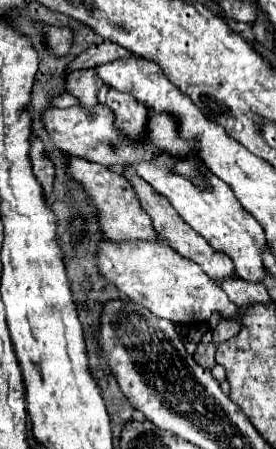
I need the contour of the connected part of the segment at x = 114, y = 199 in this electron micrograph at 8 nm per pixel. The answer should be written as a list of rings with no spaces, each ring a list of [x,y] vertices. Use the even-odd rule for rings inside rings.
[[[69,157],[69,171],[71,171],[73,179],[83,183],[83,187],[91,195],[93,203],[99,207],[101,229],[111,241],[119,241],[119,243],[121,241],[157,241],[157,231],[155,231],[149,215],[141,207],[133,185],[123,175],[109,171],[105,165],[89,163],[89,161],[77,159],[77,157]]]

